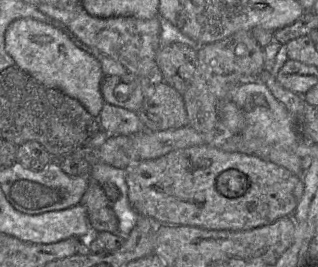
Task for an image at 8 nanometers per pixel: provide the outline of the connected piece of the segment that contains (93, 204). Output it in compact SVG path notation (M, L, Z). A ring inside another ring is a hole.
M91 176L89 179L79 204L86 209L92 231L94 233L111 232L118 235L118 218L112 209L112 202L99 183Z

